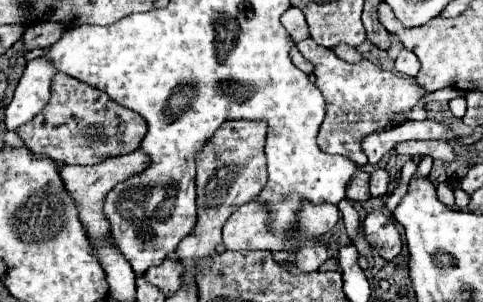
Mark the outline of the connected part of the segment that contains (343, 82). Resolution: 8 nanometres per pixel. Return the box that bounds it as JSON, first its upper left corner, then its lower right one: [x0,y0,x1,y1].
[296,38,426,166]

